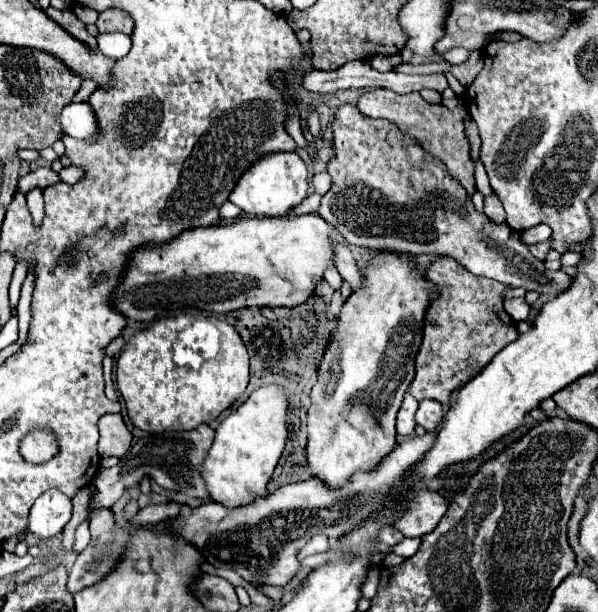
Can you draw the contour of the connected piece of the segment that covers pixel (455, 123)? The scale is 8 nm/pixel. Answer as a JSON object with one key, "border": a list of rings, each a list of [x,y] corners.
{"border":[[[385,88],[367,90],[365,94],[359,96],[357,106],[359,106],[359,112],[363,112],[369,118],[383,118],[383,120],[395,122],[395,126],[403,134],[413,136],[427,154],[441,160],[449,168],[451,176],[467,190],[469,198],[471,198],[471,194],[475,194],[473,160],[469,156],[469,140],[465,138],[465,128],[463,128],[463,118],[467,116],[465,110],[463,112],[451,112],[445,106],[435,106],[435,104],[425,102],[419,92],[397,94],[397,92],[385,90]]]}

